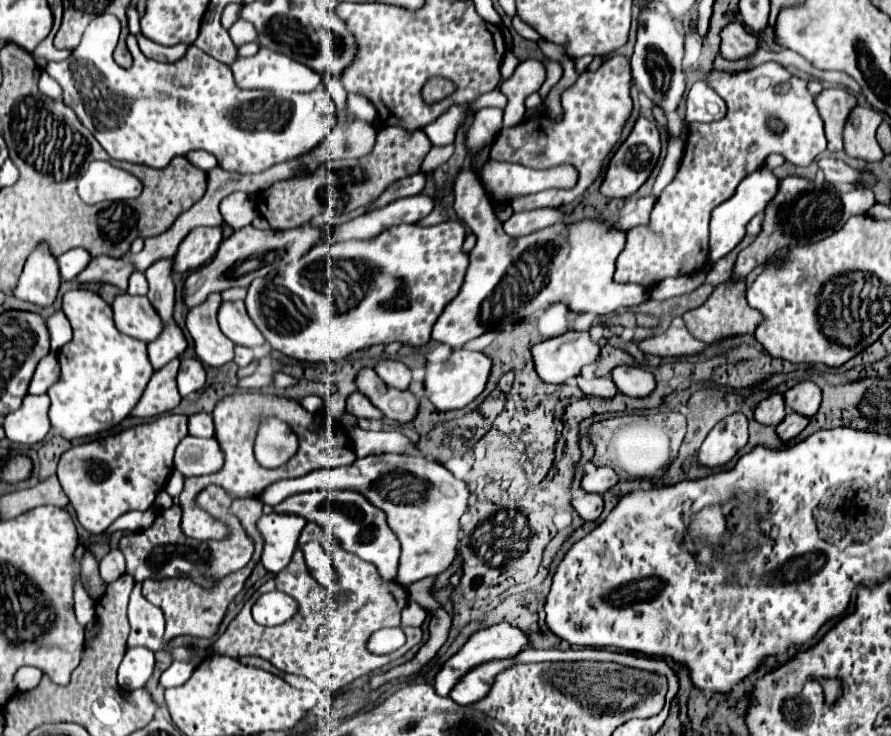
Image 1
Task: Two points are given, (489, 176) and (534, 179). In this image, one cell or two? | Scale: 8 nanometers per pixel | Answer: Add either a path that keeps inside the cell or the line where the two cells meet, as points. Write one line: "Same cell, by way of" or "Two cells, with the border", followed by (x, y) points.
Same cell, by way of (494, 187), (526, 185)

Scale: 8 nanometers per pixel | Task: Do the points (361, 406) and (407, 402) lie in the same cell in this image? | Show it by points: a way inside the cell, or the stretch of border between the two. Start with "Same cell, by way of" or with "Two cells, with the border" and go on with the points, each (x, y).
Two cells, with the border (356, 390), (363, 393), (381, 411), (385, 420)

